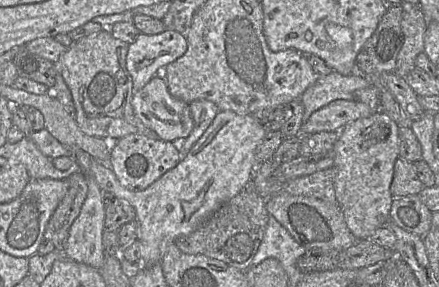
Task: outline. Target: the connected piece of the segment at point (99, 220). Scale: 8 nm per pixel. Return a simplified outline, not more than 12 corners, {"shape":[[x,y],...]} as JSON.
{"shape":[[69,149],[86,176],[88,194],[70,228],[63,254],[100,270],[103,190],[90,175],[92,156]]}

